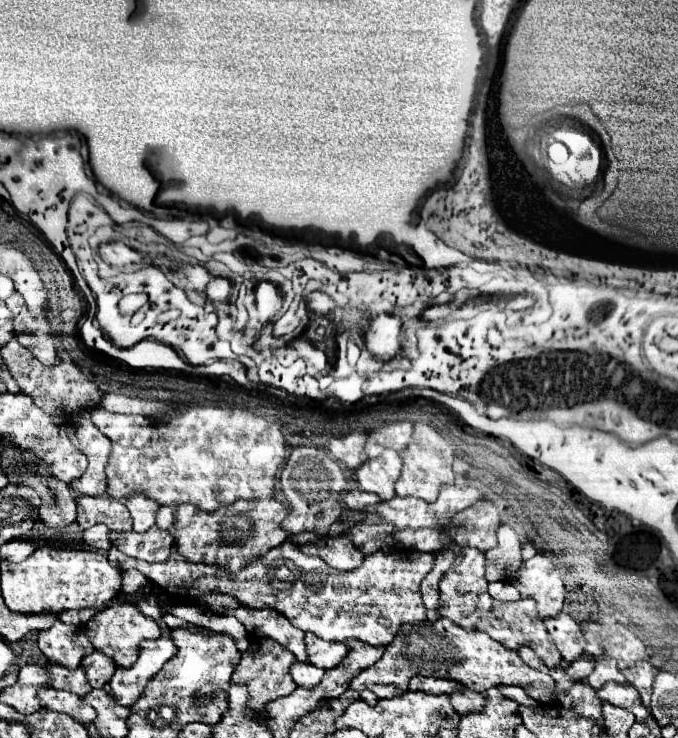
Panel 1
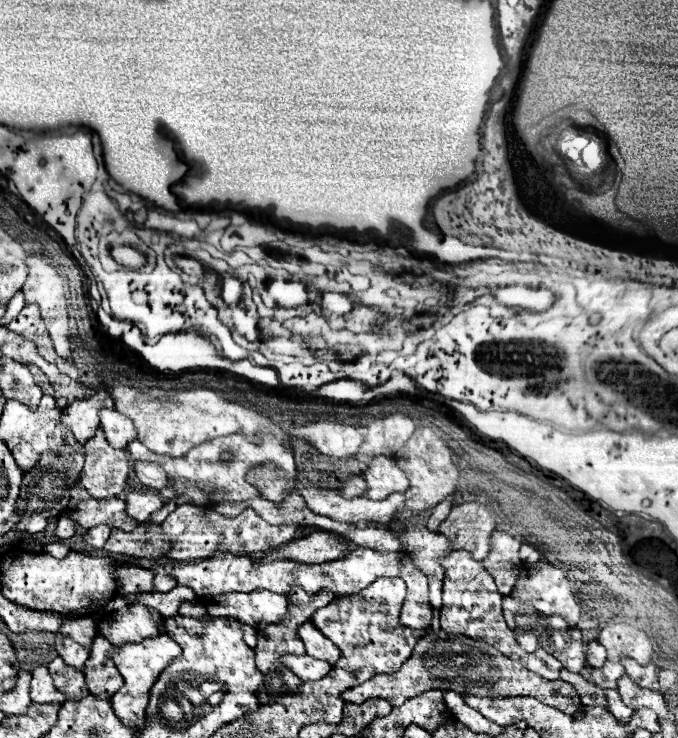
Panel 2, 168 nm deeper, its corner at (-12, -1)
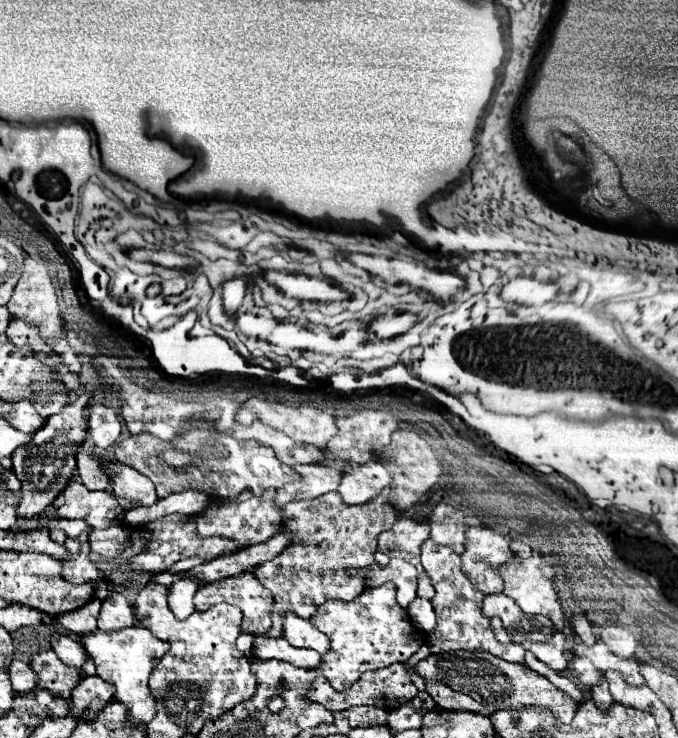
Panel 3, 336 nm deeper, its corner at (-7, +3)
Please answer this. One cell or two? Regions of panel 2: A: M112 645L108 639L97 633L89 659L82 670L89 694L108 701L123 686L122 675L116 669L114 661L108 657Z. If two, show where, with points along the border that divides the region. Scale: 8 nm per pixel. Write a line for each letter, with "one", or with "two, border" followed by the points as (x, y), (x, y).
A: one

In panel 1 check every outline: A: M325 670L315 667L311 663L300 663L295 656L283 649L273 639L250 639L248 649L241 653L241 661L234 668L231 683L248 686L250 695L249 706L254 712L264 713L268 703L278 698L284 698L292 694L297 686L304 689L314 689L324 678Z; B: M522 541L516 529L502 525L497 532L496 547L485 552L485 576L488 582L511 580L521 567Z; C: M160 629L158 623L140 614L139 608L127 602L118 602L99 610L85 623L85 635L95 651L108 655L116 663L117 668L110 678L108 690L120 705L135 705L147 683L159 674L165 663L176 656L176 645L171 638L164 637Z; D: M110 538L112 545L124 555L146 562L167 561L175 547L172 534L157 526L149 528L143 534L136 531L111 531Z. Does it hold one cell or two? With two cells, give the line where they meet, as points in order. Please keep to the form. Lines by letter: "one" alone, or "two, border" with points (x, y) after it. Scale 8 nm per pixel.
A: two, border (295, 660), (290, 666), (290, 673), (296, 686)
B: one
C: two, border (162, 636), (143, 641), (139, 645), (137, 658), (130, 666), (117, 666)
D: one

